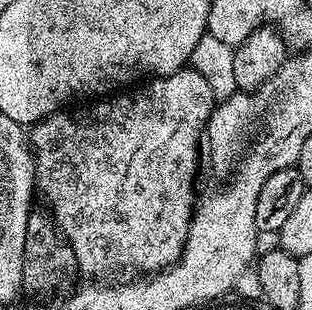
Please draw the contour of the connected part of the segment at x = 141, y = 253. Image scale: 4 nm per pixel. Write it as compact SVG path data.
M190 65L171 75L151 78L147 83L150 83L147 87L135 86L133 89L126 89L121 93L114 93L109 97L102 97L97 101L75 106L73 109L56 111L47 119L33 124L28 131L30 149L34 153L34 185L37 194L39 196L42 194L43 201L47 203L45 206L48 208L50 218L53 219L64 238L69 241L70 248L74 251L76 267L79 267L86 275L95 275L98 278L95 280L98 281L110 281L115 277L157 275L158 272L165 271L167 267L173 267L181 259L182 250L186 247L186 239L190 236L190 219L194 215L196 202L194 178L197 175L199 178L200 175L200 167L198 171L198 139L200 143L206 129L206 123L210 120L210 114L214 112L216 100L208 82L201 76L201 73L195 71Z

